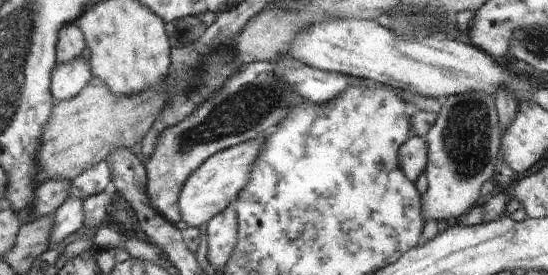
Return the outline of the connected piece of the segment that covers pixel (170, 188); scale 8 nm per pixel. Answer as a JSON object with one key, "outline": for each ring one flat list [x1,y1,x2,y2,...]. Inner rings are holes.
{"outline":[[270,62,242,65,205,103,159,134,155,151,144,165,146,192,152,206,169,222,182,219,178,206,181,188,203,162,221,150,272,131,292,108,306,101,274,74,275,68]]}

